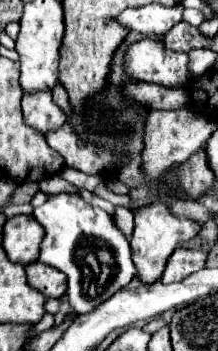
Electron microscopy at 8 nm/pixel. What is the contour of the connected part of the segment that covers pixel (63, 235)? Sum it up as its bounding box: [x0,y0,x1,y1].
[34,194,136,314]

